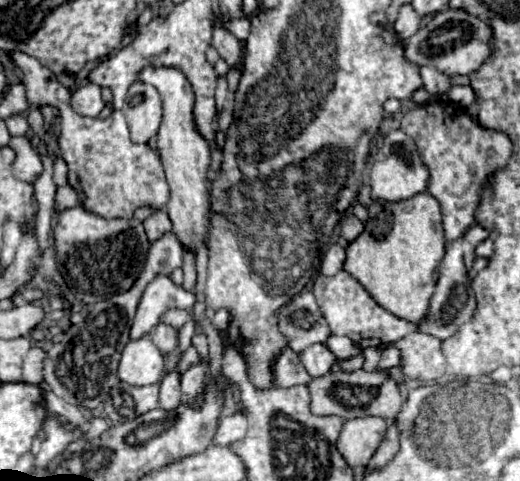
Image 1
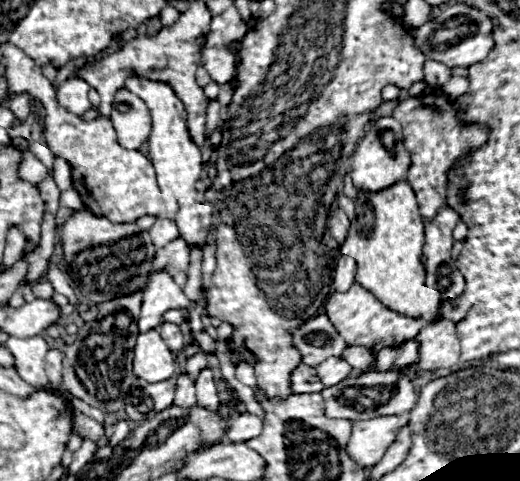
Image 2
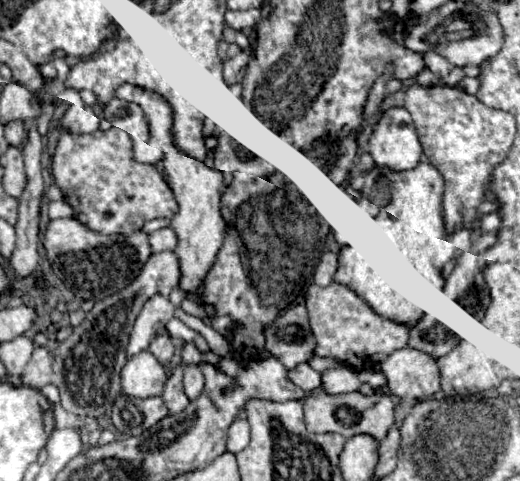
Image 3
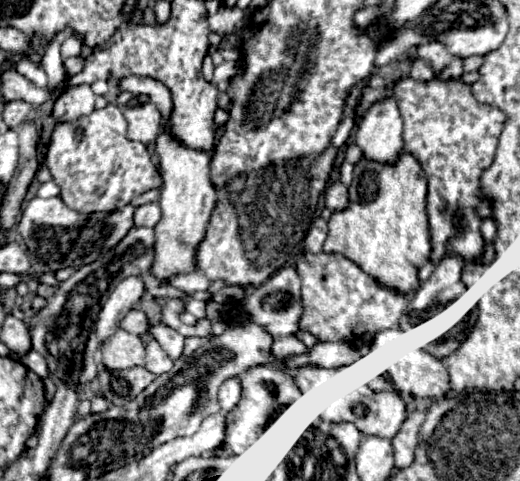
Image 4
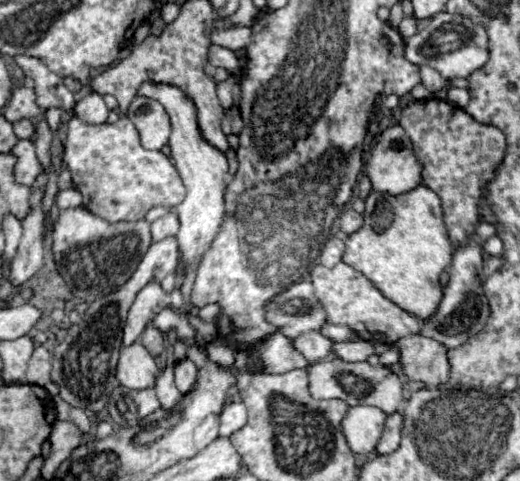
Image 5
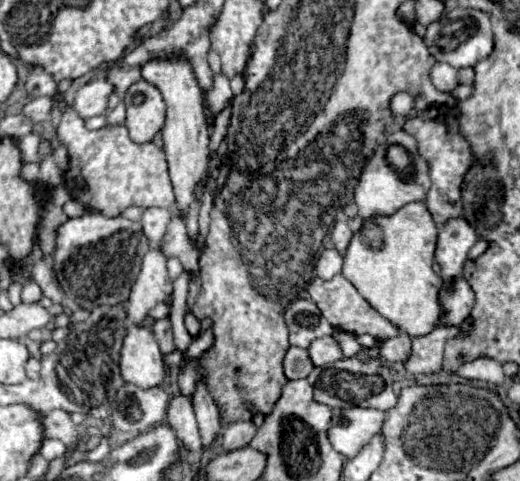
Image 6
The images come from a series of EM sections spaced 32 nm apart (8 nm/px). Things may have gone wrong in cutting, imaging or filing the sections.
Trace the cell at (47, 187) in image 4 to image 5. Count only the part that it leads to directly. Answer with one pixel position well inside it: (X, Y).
(69, 199)

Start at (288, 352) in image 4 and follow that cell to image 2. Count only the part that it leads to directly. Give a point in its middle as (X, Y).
(332, 371)

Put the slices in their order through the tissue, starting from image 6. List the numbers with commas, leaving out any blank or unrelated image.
6, 2, 1, 5, 3, 4

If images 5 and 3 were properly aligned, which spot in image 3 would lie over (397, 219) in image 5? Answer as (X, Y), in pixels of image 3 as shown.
(396, 200)

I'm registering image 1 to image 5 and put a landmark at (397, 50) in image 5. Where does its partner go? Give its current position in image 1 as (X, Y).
(393, 52)

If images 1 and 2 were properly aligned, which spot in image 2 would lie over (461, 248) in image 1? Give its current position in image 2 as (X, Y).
(439, 230)

